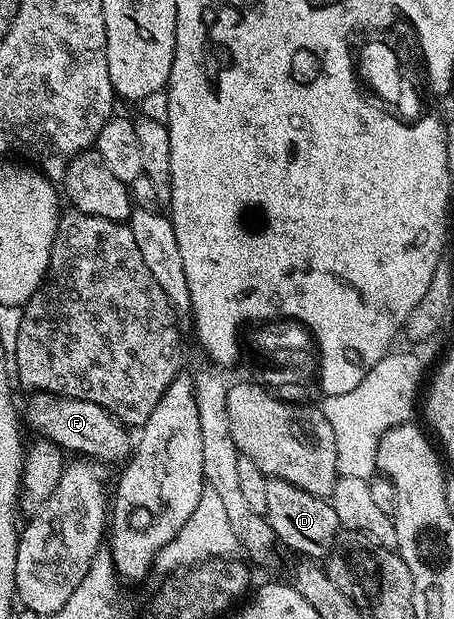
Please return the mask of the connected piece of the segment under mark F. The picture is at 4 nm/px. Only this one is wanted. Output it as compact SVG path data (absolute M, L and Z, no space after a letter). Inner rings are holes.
M47 391L31 394L29 398L26 403L24 423L35 431L33 433L35 436L51 439L66 453L79 451L77 453L79 456L92 455L96 459L119 462L118 464L129 460L132 454L131 432L125 423L121 423L100 405L83 399L70 399L66 395L50 395Z

